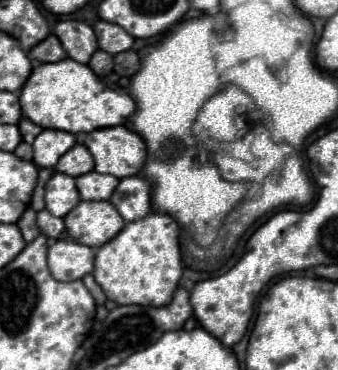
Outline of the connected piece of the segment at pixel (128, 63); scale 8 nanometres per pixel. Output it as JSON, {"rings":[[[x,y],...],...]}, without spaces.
{"rings":[[[122,51],[114,55],[114,71],[124,77],[132,77],[138,71],[138,55],[136,51]]]}

